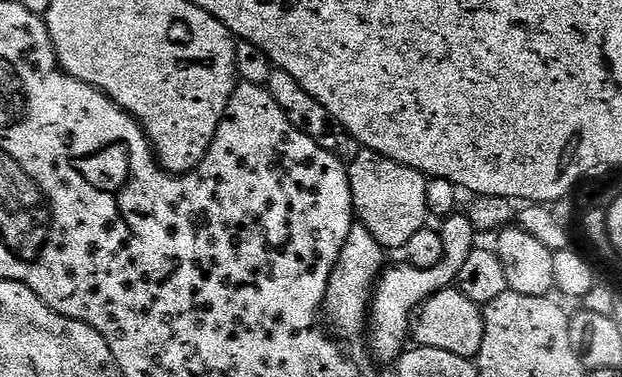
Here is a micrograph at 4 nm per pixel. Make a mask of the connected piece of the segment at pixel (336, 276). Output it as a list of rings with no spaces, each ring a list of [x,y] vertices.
[[[355,225],[351,227],[348,241],[344,241],[344,249],[340,249],[340,257],[336,257],[336,265],[328,277],[324,315],[328,323],[330,318],[333,334],[348,347],[350,343],[351,352],[362,351],[365,347],[367,350],[370,304],[374,301],[374,288],[388,266],[386,255],[387,248],[382,247],[368,229]]]

